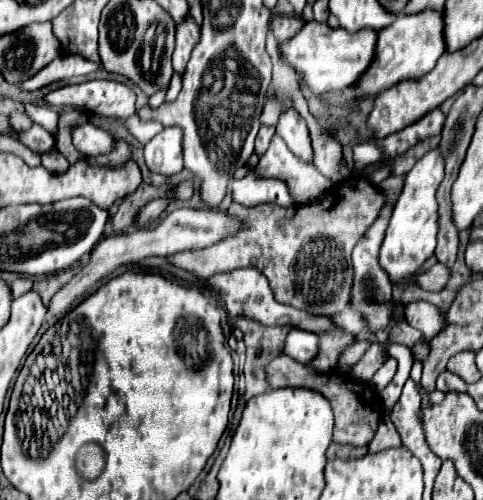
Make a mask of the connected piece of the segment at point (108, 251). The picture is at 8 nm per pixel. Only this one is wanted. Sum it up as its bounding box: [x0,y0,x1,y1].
[48,208,244,318]

